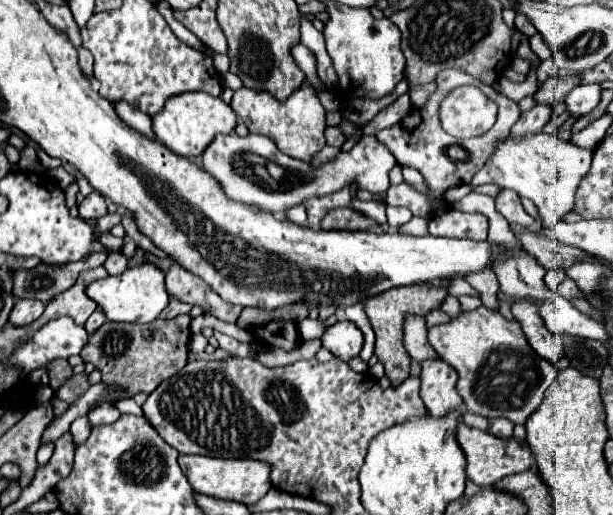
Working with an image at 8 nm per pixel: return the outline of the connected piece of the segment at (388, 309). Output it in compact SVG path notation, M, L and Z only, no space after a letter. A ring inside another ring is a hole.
M418 283L418 285L410 285L410 287L394 287L382 295L374 295L364 301L364 311L372 323L374 333L376 333L374 355L384 365L386 377L390 379L392 385L398 385L402 379L406 379L408 371L410 371L410 355L406 353L406 349L402 345L402 319L404 319L404 315L406 313L426 315L430 309L440 307L444 297L446 297L446 287Z

